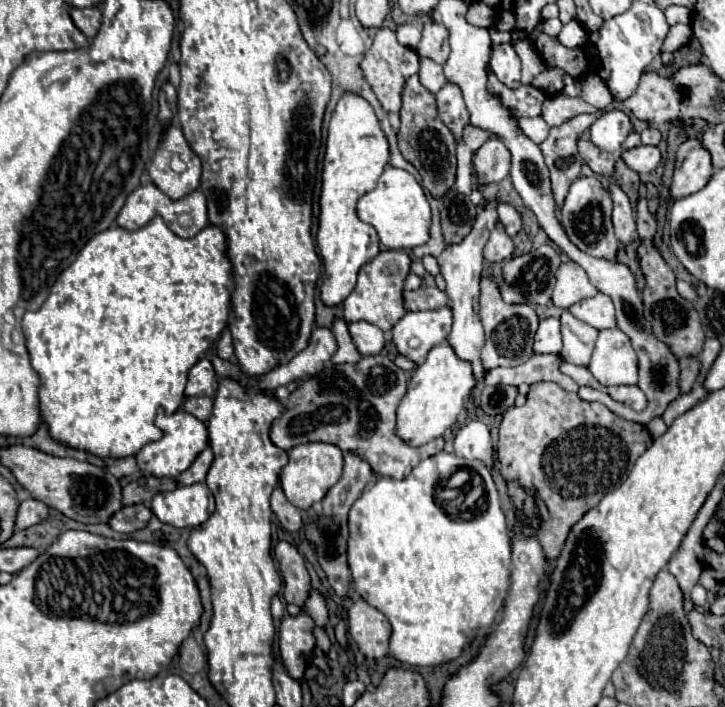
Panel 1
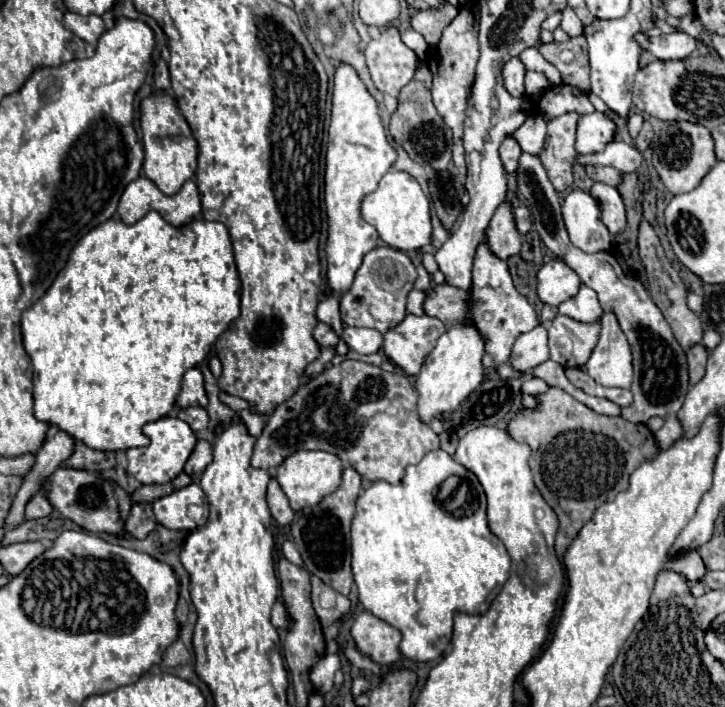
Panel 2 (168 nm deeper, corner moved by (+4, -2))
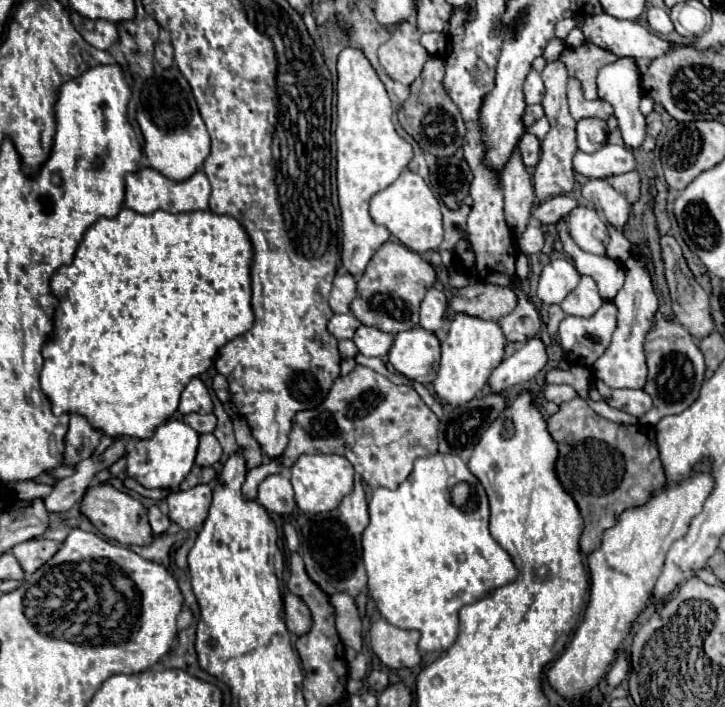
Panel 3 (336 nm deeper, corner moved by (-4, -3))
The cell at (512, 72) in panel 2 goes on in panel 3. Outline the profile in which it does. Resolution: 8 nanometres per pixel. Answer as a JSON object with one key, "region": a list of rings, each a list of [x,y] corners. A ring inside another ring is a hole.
{"region":[[[530,69],[526,81],[524,81],[524,97],[526,97],[526,103],[528,105],[534,105],[534,103],[540,103],[542,101],[542,95],[544,95],[544,83],[540,79],[540,75]]]}

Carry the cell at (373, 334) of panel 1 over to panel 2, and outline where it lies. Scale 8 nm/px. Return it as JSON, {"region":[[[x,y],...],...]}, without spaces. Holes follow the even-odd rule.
{"region":[[[344,326],[342,340],[348,344],[348,348],[356,350],[358,354],[374,354],[374,352],[380,352],[382,348],[382,334],[370,328]]]}

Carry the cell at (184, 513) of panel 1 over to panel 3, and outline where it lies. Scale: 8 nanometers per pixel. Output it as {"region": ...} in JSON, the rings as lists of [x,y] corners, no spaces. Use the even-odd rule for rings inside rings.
{"region":[[[196,485],[188,491],[170,493],[166,497],[168,517],[182,529],[196,529],[204,521],[204,511],[208,513],[212,501],[212,485]]]}

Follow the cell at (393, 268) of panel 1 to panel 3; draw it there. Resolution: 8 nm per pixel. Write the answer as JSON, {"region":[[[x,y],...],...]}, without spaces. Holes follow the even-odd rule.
{"region":[[[386,241],[370,259],[366,271],[356,283],[356,299],[350,305],[352,315],[368,327],[376,327],[384,333],[400,333],[418,325],[418,307],[428,287],[436,281],[434,267],[418,253],[406,249],[400,243]]]}

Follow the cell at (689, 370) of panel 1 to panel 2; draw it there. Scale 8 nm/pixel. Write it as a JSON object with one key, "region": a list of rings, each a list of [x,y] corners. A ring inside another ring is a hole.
{"region":[[[696,344],[688,350],[688,366],[690,366],[690,386],[698,384],[706,372],[706,360],[708,360],[708,348],[704,344]]]}

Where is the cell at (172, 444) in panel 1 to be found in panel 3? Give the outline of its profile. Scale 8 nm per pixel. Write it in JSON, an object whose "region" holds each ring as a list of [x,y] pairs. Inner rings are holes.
{"region":[[[166,421],[164,425],[160,425],[154,431],[154,435],[148,441],[134,443],[134,449],[128,451],[126,473],[148,489],[176,487],[184,481],[184,477],[190,473],[190,469],[194,465],[198,439],[200,439],[200,435],[192,427],[184,425],[184,421]]]}

